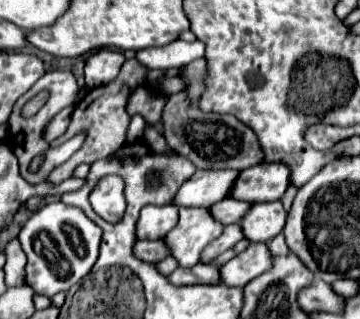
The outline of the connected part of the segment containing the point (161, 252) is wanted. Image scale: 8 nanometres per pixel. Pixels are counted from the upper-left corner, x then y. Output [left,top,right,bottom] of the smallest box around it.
[135,240,171,262]

